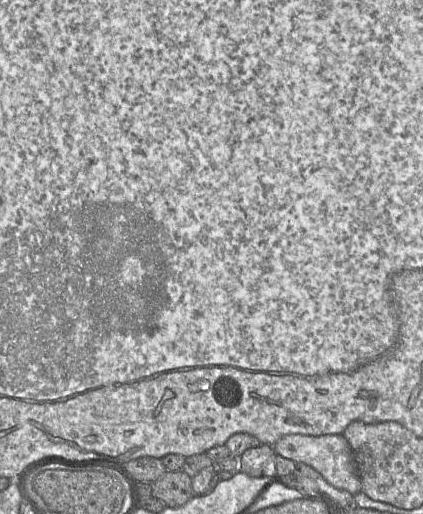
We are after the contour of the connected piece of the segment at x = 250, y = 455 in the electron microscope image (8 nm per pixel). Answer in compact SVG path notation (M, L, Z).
M267 444L247 449L239 458L240 471L251 477L278 477L276 452Z

